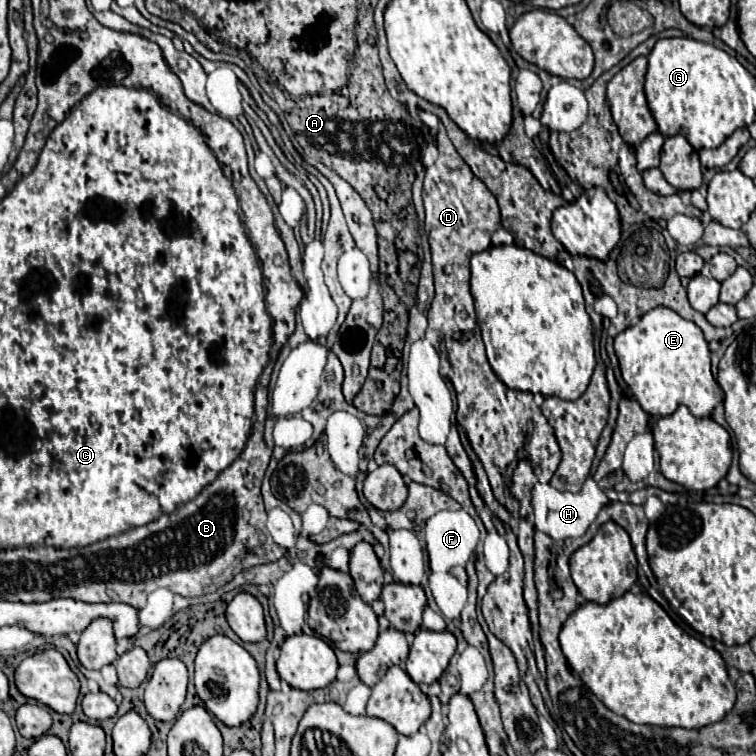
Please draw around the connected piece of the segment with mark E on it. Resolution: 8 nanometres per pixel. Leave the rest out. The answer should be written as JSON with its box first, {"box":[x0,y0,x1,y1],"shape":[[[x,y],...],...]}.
{"box":[615,307,723,417],"shape":[[[655,307],[637,325],[619,333],[615,337],[615,355],[623,381],[651,417],[667,417],[679,405],[687,405],[695,417],[709,417],[715,405],[723,401],[723,391],[711,375],[709,347],[701,329],[673,309]]]}

